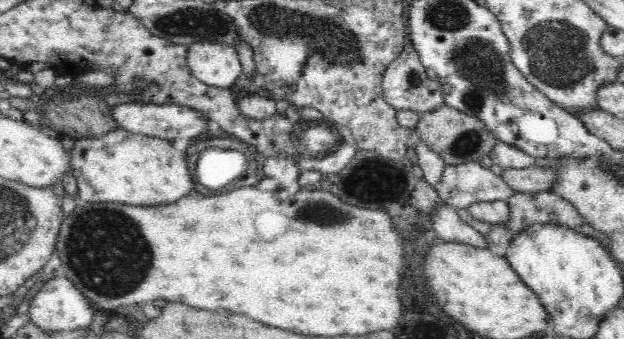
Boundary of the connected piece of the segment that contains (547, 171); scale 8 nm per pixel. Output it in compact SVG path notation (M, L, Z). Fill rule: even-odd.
M527 167L525 169L507 168L502 172L505 183L519 193L539 193L550 191L554 179L554 168Z

